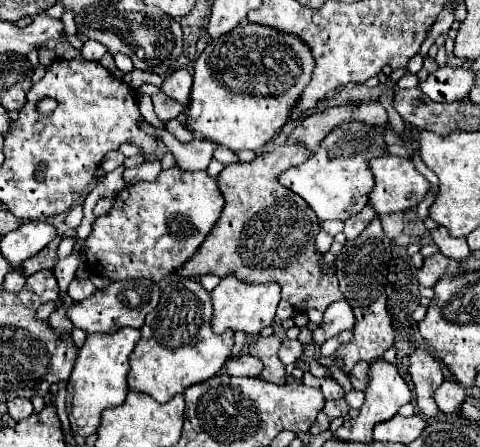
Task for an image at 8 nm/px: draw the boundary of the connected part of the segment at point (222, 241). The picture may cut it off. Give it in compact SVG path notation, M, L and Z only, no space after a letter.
M299 142L283 144L271 152L261 152L253 162L235 162L223 168L217 176L225 198L225 208L219 222L203 242L201 250L179 270L181 276L203 274L239 274L247 282L279 282L281 298L297 310L317 308L325 312L329 304L341 300L335 276L323 276L319 254L315 252L315 236L321 226L317 214L307 202L287 190L279 182L279 174L291 166L305 162L313 152Z

